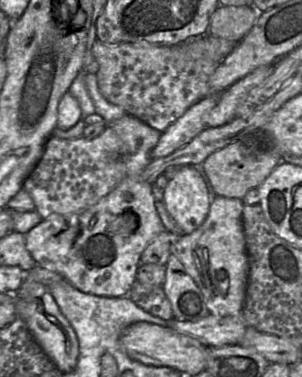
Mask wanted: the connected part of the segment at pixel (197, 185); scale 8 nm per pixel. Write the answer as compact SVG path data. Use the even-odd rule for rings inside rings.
M200 167L178 169L164 190L164 204L182 234L191 234L206 220L213 196Z

